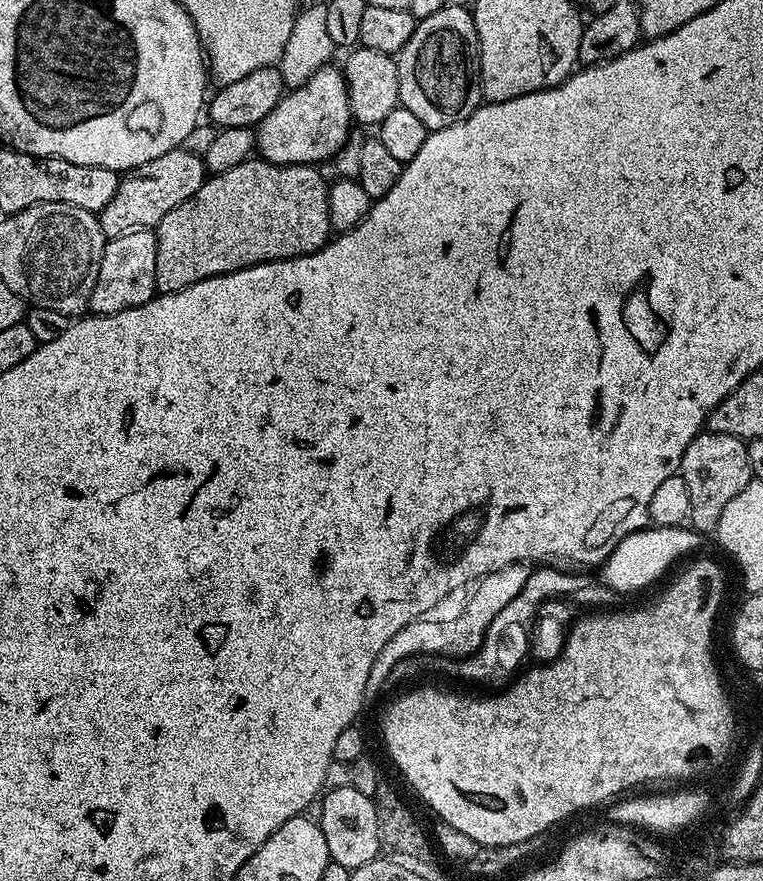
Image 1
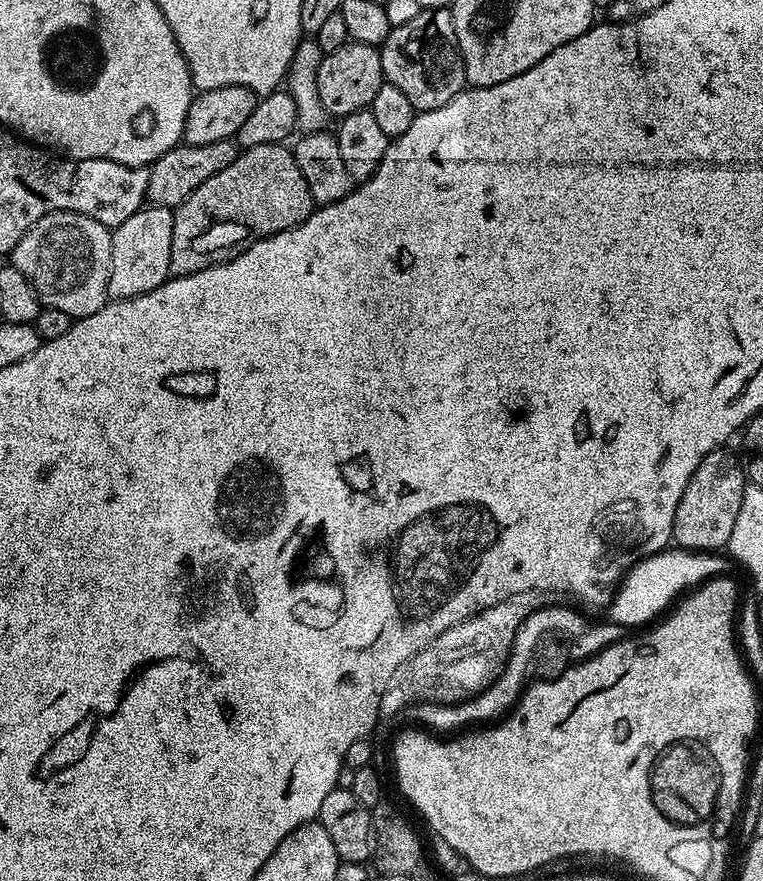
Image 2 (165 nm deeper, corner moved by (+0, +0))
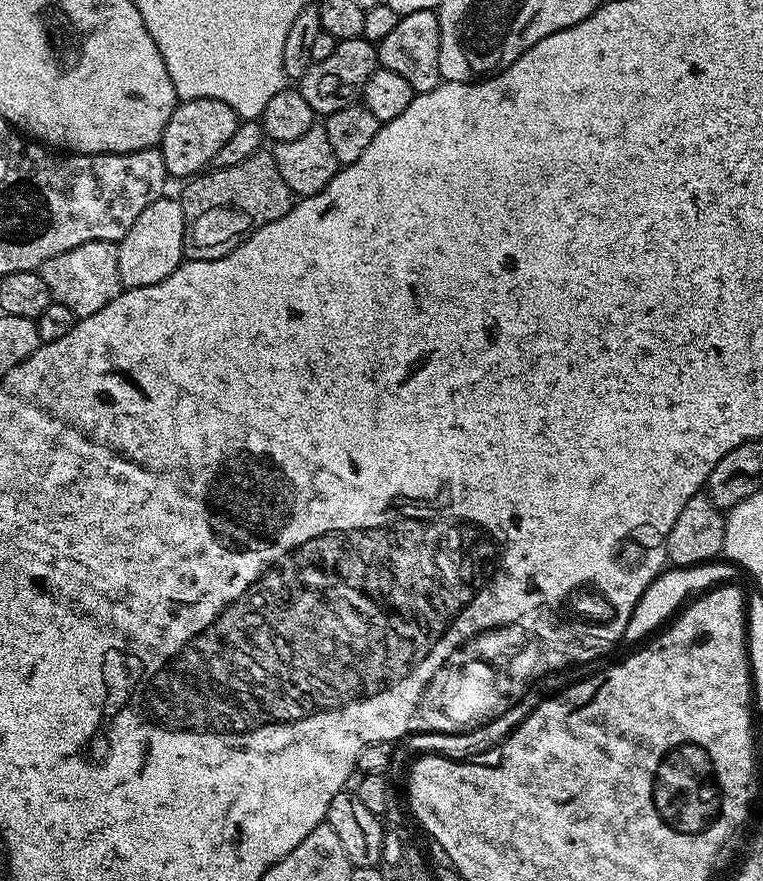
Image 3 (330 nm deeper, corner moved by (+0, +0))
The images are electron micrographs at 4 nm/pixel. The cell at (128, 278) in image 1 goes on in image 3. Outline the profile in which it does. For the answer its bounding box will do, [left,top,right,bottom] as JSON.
[116,198,185,289]

